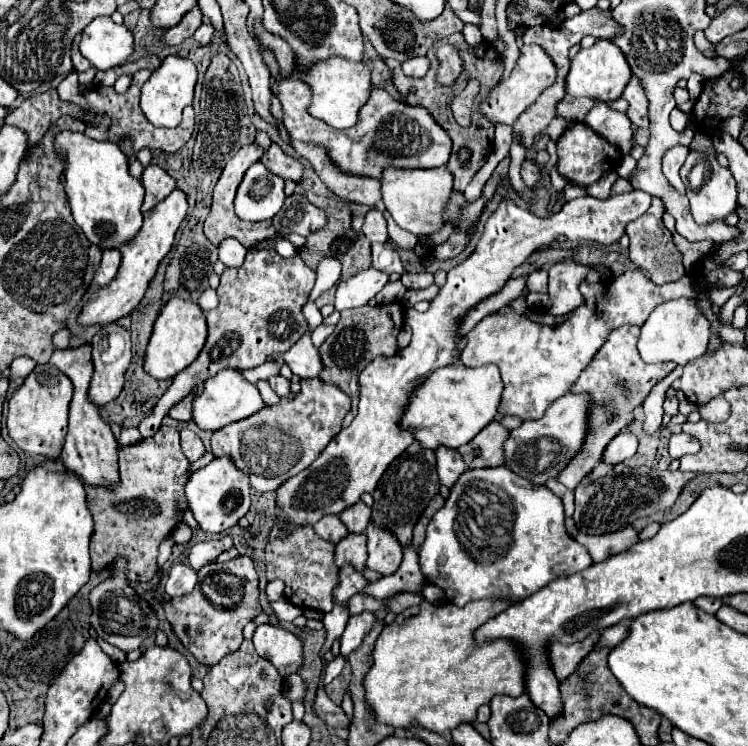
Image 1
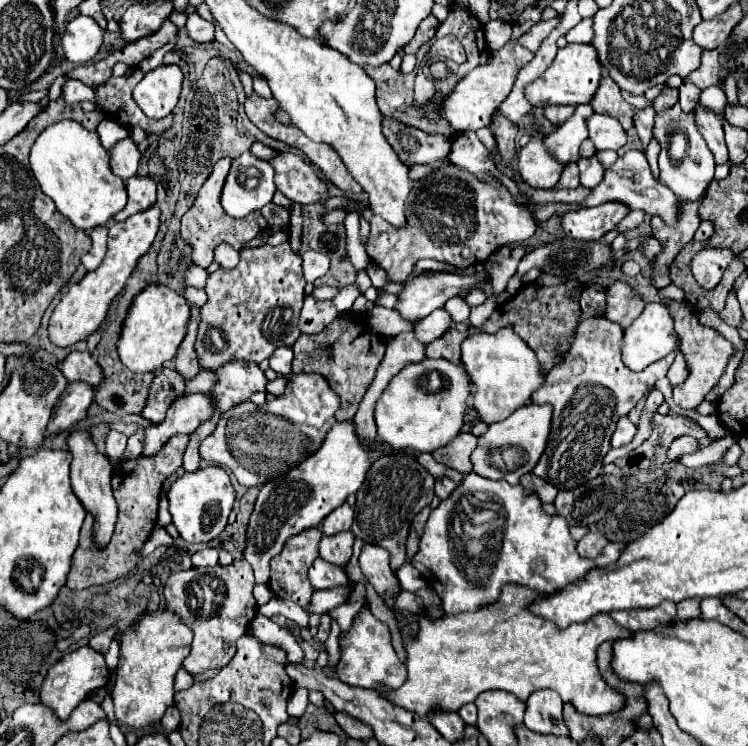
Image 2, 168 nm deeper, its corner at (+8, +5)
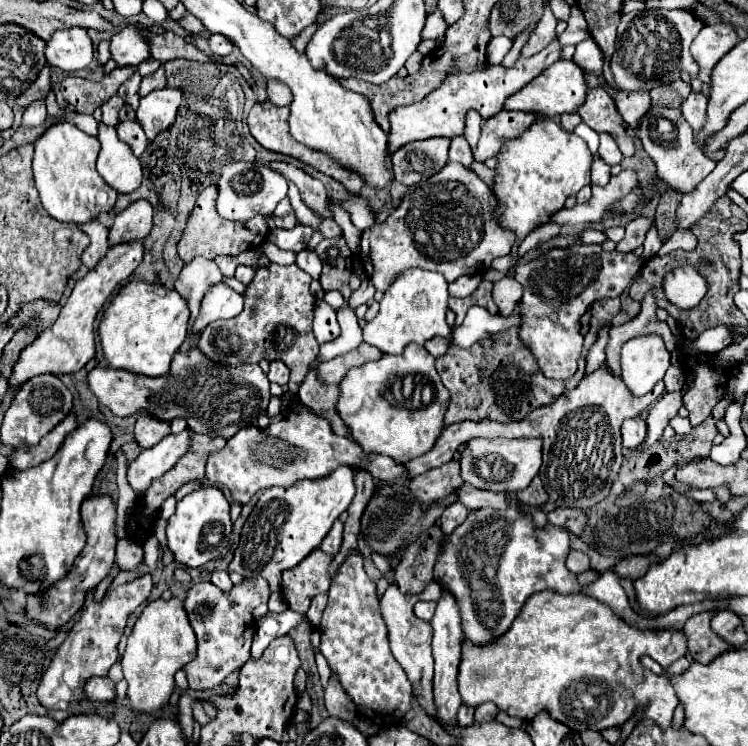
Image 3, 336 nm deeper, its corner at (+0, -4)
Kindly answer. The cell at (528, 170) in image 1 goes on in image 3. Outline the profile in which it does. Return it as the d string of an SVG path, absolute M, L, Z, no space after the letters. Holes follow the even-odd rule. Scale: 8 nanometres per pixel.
M500 111L482 123L480 141L472 147L474 161L486 161L500 151L500 145L518 133L524 133L536 121L536 113L524 111Z

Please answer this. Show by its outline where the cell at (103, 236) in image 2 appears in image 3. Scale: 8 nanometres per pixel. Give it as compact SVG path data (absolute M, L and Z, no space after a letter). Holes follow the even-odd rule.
M98 219L80 225L80 229L84 229L84 233L90 237L90 245L84 249L80 259L88 269L92 269L108 251L108 229Z

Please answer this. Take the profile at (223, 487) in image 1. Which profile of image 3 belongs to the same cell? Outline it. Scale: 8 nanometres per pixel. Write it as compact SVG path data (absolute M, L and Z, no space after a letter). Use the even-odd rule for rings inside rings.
M202 487L188 493L178 501L174 515L166 525L168 549L174 555L174 561L188 569L198 569L204 563L220 557L228 549L228 537L232 533L230 521L230 503L224 493L216 487Z

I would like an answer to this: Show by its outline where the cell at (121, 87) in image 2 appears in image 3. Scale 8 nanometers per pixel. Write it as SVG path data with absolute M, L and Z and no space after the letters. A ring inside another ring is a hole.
M162 65L156 73L142 77L140 95L144 97L144 95L148 95L148 93L150 93L150 91L154 91L154 89L164 89L164 87L166 87L166 77L164 77L164 65Z

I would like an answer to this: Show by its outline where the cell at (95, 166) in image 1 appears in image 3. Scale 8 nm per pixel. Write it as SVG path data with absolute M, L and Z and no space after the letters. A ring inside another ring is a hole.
M60 121L48 127L34 141L32 169L36 179L36 189L40 193L44 209L58 221L84 223L102 211L110 211L116 203L116 191L104 185L102 177L96 173L96 155L100 153L100 141L86 135L74 123Z

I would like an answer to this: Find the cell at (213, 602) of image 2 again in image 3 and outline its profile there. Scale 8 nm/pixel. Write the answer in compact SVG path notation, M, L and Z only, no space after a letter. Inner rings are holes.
M262 577L244 579L240 585L234 585L228 593L222 593L212 583L196 583L192 589L188 589L184 607L198 639L196 657L188 665L184 665L192 691L204 691L220 685L226 675L240 669L250 659L250 645L256 633L252 609L260 603L266 603L268 595L270 587L268 581Z

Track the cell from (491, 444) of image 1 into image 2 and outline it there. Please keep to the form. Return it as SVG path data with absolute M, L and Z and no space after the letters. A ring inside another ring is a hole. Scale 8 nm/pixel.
M460 432L460 436L452 444L438 448L436 452L432 452L432 456L436 462L440 462L444 466L458 470L462 474L468 474L468 472L472 472L470 456L472 456L476 444L478 444L478 436L474 436L472 432Z

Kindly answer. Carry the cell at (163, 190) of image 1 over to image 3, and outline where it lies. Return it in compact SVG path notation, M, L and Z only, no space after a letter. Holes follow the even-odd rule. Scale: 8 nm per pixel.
M136 201L122 213L114 217L114 225L110 227L108 245L120 245L120 243L132 243L142 241L150 229L152 229L152 205L146 201Z

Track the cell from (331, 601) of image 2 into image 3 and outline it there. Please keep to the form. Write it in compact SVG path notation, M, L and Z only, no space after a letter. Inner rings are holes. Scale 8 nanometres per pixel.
M290 609L284 613L268 613L264 615L256 625L256 633L254 633L254 641L252 641L252 651L250 657L256 659L260 657L260 653L264 653L264 649L268 647L268 643L280 635L286 635L290 629L294 629L298 623L302 621L300 613L292 613Z

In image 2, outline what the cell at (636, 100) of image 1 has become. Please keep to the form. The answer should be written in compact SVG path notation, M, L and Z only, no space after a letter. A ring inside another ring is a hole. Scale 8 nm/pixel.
M604 70L602 82L600 82L600 88L598 88L596 96L592 98L592 106L594 106L594 112L608 114L608 116L614 116L616 120L620 120L624 130L630 130L634 126L634 122L632 122L634 108L622 98L618 84L608 76L606 70Z

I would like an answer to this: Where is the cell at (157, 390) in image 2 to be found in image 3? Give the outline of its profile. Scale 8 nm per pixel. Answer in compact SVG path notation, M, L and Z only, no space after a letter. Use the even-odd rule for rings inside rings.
M138 417L136 419L134 441L140 445L140 449L154 447L168 433L170 433L170 425L164 425L162 421L152 421L152 417Z

